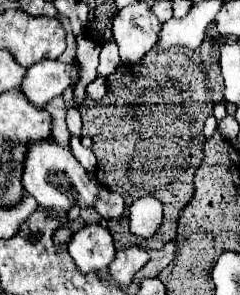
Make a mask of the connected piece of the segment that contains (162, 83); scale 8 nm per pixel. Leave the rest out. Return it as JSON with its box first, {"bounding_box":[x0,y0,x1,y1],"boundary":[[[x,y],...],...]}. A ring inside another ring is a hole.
{"bounding_box":[80,41,224,249],"boundary":[[[204,41],[202,47],[196,51],[192,49],[160,49],[154,47],[142,63],[130,65],[122,63],[114,73],[108,75],[110,89],[100,101],[90,97],[84,99],[80,107],[82,113],[82,137],[90,137],[94,141],[92,153],[96,155],[96,181],[110,191],[116,191],[124,197],[124,213],[118,221],[108,221],[108,229],[114,235],[116,249],[126,245],[140,245],[144,249],[160,249],[168,241],[174,241],[180,211],[190,203],[194,195],[194,171],[202,163],[202,147],[204,147],[204,119],[212,115],[214,103],[224,97],[224,81],[218,67],[218,47],[220,41],[210,43]],[[152,195],[164,205],[164,223],[160,231],[152,239],[136,237],[128,231],[128,209],[130,205],[140,199]]]}

